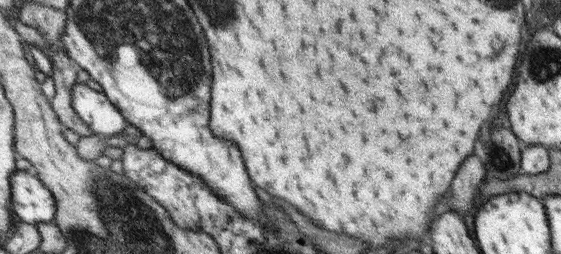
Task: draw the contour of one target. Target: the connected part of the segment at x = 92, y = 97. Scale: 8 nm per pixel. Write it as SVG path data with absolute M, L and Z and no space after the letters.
M80 83L73 88L72 107L87 122L94 135L117 136L129 126L117 105L111 103L103 92L97 92L87 84Z

